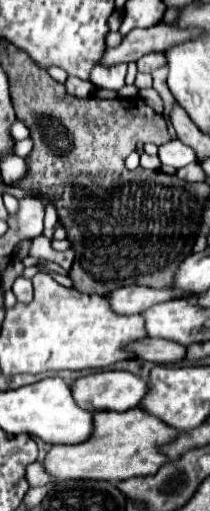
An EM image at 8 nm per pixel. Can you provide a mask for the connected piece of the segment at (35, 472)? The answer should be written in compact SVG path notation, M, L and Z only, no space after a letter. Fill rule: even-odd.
M35 462L33 466L29 464L27 480L29 480L29 484L31 484L31 486L45 486L45 484L49 484L49 482L51 482L51 478L49 478L49 476L45 476L45 472L43 472L43 468L41 468L41 464L39 464L39 462Z

